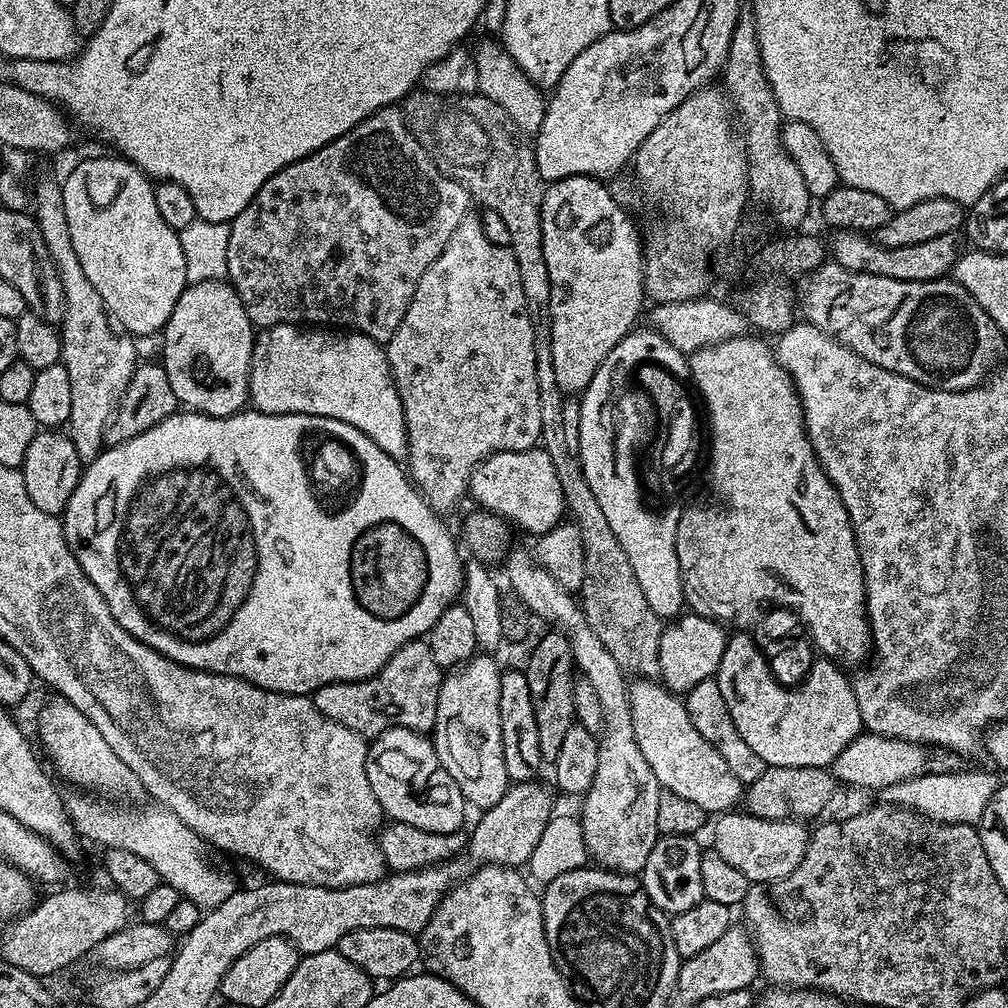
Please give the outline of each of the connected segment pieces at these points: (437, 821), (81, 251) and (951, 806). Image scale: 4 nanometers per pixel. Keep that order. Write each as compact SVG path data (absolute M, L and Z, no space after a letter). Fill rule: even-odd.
M395 726L381 732L368 744L366 778L370 778L370 790L389 821L406 826L418 826L418 830L434 834L450 834L465 827L463 824L466 801L462 790L458 790L458 782L454 782L454 778L446 774L446 766L442 766L436 753L436 745L427 735Z
M119 154L111 155L92 156L74 165L72 173L62 180L70 242L74 242L86 278L126 331L136 338L157 335L189 285L180 233L166 226L158 214L153 181L138 165ZM92 188L120 189L104 204L100 196L92 200Z
M980 768L974 769L973 772L927 772L918 778L910 778L879 789L878 796L885 804L910 808L920 816L928 816L940 824L976 826L979 825L986 806L990 806L990 798L994 798L1002 783L1001 777L995 771L992 772L983 772Z

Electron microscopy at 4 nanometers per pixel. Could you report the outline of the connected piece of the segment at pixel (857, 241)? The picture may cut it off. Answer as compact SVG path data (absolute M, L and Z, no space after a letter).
M837 231L833 236L836 237L833 238L832 244L830 240L830 256L835 263L841 264L851 272L874 274L882 278L898 278L902 282L926 282L947 277L962 255L961 237L955 232L941 234L939 238L927 242L917 242L914 246L893 248L877 244L871 235L863 232Z

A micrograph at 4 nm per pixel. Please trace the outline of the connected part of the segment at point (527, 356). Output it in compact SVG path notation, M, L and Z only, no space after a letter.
M469 214L462 218L462 222L458 222L458 227L454 229L454 234L450 234L450 242L446 242L446 250L442 250L442 254L438 254L438 258L434 258L432 265L426 270L426 274L422 274L422 282L418 282L418 290L414 290L414 298L410 302L410 306L406 310L406 318L402 318L402 322L398 326L398 330L394 330L394 338L390 338L386 345L388 353L388 365L392 371L392 377L396 383L396 389L400 395L402 402L402 410L406 418L406 434L408 435L408 454L406 457L406 468L410 473L410 479L417 488L420 489L420 495L431 506L437 514L445 514L456 503L459 502L470 488L472 472L487 456L493 456L499 452L517 452L518 450L526 450L527 448L537 447L541 443L540 431L542 430L542 406L538 402L538 366L534 362L534 326L527 308L524 307L524 295L522 294L522 277L518 275L518 262L514 258L511 248L503 244L492 244L490 238L486 238L486 230L482 230L482 222L480 216Z

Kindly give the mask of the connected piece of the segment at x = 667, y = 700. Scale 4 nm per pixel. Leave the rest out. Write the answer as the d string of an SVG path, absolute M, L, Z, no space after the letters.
M636 678L628 684L628 698L638 750L642 750L642 758L654 770L661 789L693 801L707 814L723 814L741 803L740 780L730 774L730 766L726 766L722 754L694 730L694 722L690 722L690 714L677 693L669 692L655 679Z

